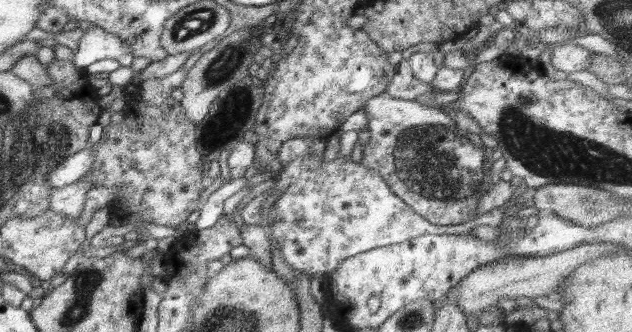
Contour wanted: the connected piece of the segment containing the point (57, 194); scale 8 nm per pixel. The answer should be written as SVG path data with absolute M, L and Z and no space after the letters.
M85 179L62 189L52 188L51 193L48 194L50 210L61 212L76 221L84 209L87 193L91 189L90 182Z

